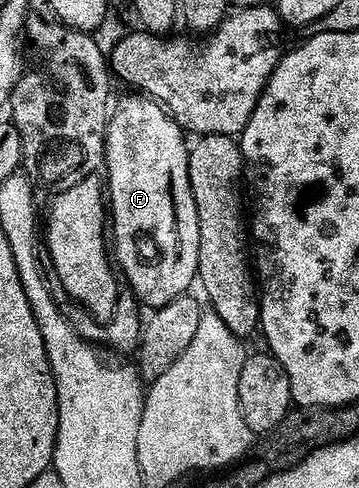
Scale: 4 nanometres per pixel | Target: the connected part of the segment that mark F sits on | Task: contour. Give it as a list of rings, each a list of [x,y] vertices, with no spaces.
[[[127,94],[131,96],[127,96],[124,98],[123,101],[119,104],[119,109],[112,111],[110,113],[108,122],[107,122],[107,137],[105,138],[105,154],[103,155],[103,159],[105,161],[105,173],[107,172],[107,176],[105,174],[105,192],[106,195],[109,197],[109,228],[110,231],[113,233],[115,231],[115,250],[113,246],[113,256],[116,260],[119,259],[119,264],[117,263],[118,271],[121,273],[123,271],[123,276],[125,279],[126,287],[130,288],[132,292],[135,293],[136,300],[142,302],[144,305],[148,304],[148,309],[154,310],[157,308],[160,308],[162,304],[169,303],[170,300],[173,298],[177,298],[178,296],[184,295],[188,291],[187,288],[192,283],[193,285],[196,283],[197,280],[197,273],[199,270],[199,231],[197,230],[197,206],[193,202],[193,190],[189,186],[189,162],[187,161],[187,153],[189,151],[189,144],[188,141],[183,141],[183,136],[185,137],[184,129],[179,127],[178,122],[173,119],[173,117],[170,116],[170,114],[167,112],[167,109],[163,107],[163,105],[158,104],[157,101],[152,100],[150,96],[144,96],[142,94]]]

